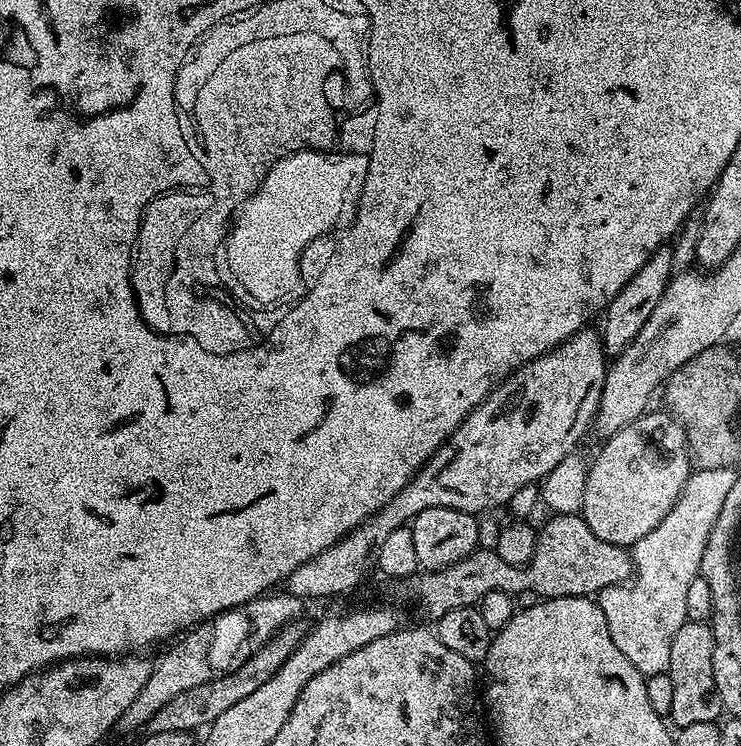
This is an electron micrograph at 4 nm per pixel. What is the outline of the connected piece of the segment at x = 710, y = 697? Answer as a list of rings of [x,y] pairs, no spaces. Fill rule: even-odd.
[[[688,620],[670,642],[670,682],[674,682],[674,702],[668,716],[677,729],[695,726],[697,722],[716,722],[721,719],[722,705],[714,682],[714,634],[711,623]]]

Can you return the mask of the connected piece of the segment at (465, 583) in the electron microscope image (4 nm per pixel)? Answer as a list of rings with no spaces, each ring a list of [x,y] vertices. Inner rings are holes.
[[[553,515],[552,520],[539,529],[534,558],[524,567],[510,566],[502,562],[495,550],[471,552],[462,562],[446,566],[437,572],[421,571],[415,577],[416,604],[432,622],[440,620],[450,610],[462,610],[479,605],[484,595],[491,591],[515,594],[534,591],[540,598],[566,598],[567,596],[595,597],[603,588],[623,584],[633,575],[632,558],[628,548],[602,542],[590,526],[586,526],[583,515]]]

